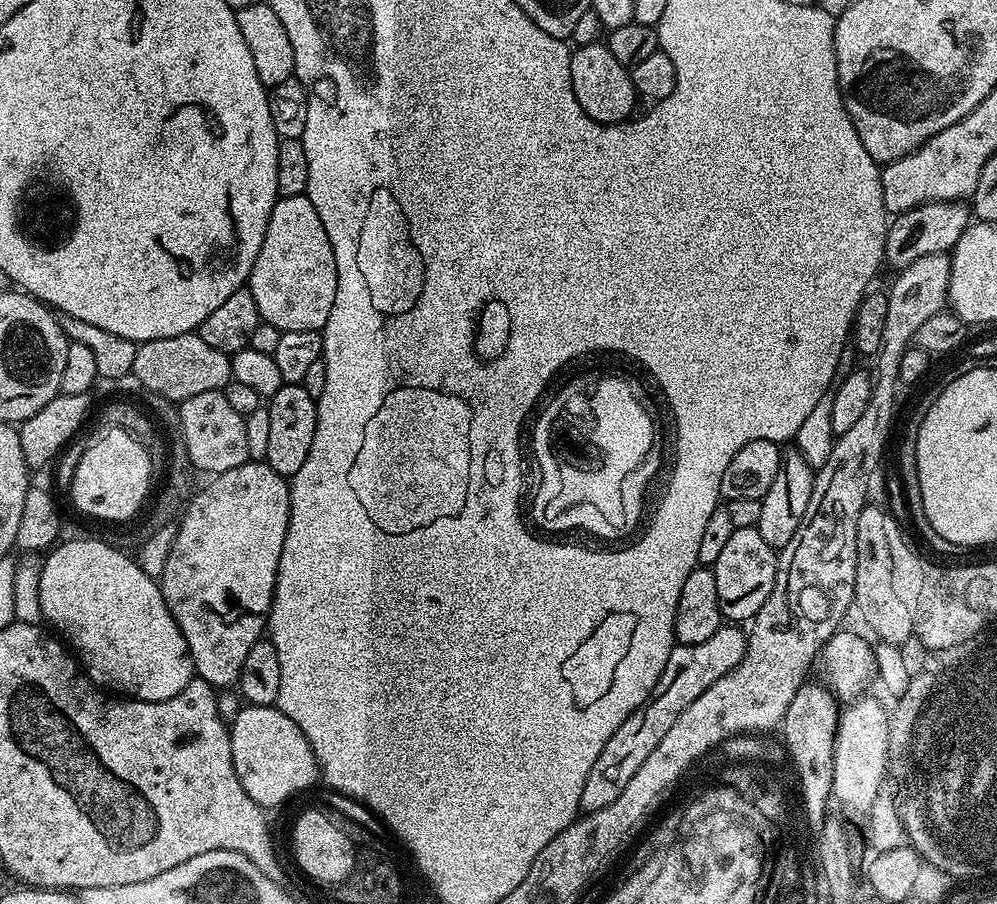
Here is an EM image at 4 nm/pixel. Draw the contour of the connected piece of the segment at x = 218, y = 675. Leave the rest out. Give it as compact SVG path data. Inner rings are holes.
M249 462L234 470L217 472L209 480L212 481L192 496L179 517L176 541L158 583L170 614L186 638L195 675L213 688L223 690L227 684L235 685L239 681L250 646L265 635L278 558L282 558L282 542L286 542L290 494L289 481L266 462Z

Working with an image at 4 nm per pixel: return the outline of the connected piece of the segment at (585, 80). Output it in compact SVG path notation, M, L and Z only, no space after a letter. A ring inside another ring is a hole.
M607 43L582 45L572 52L570 58L570 82L578 106L599 124L623 124L633 115L632 107L638 103L636 88L632 84L632 73L610 54Z

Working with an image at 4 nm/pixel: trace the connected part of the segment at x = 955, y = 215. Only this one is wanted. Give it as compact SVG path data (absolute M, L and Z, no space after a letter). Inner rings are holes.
M930 202L914 206L914 210L899 213L889 223L888 237L884 243L884 259L887 267L899 270L930 254L951 253L958 238L962 238L962 234L968 229L969 223L970 208L964 202Z

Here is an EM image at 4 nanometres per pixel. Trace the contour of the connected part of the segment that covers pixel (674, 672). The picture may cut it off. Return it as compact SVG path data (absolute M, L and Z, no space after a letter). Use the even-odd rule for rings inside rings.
M722 626L714 634L710 634L706 642L677 643L671 649L673 652L667 653L662 674L654 690L649 694L647 702L638 711L632 712L630 718L622 722L622 726L618 726L610 742L606 742L602 754L598 754L598 762L590 766L590 774L582 786L581 809L597 812L600 808L610 806L618 798L618 794L626 790L638 766L642 766L642 762L650 758L650 750L654 750L654 746L662 742L666 730L670 730L670 726L678 722L678 714L682 714L682 710L686 710L686 706L690 706L690 702L694 702L698 694L714 686L718 678L730 674L738 667L744 657L746 636L743 631L740 633L736 628L739 627Z

